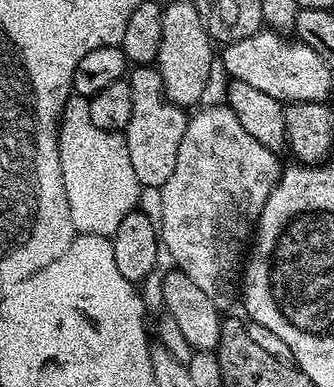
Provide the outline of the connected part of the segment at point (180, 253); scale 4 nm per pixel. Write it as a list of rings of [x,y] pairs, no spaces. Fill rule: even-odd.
[[[226,103],[202,108],[194,113],[196,116],[188,119],[185,138],[181,138],[181,147],[177,149],[177,166],[173,166],[173,174],[169,174],[160,188],[161,220],[157,227],[166,255],[168,252],[175,259],[174,267],[185,273],[189,282],[193,282],[193,286],[199,287],[206,296],[216,302],[224,302],[234,292],[236,295],[245,249],[252,239],[261,210],[279,180],[281,163],[276,153],[261,146],[253,134],[245,131],[237,114],[233,114]]]

